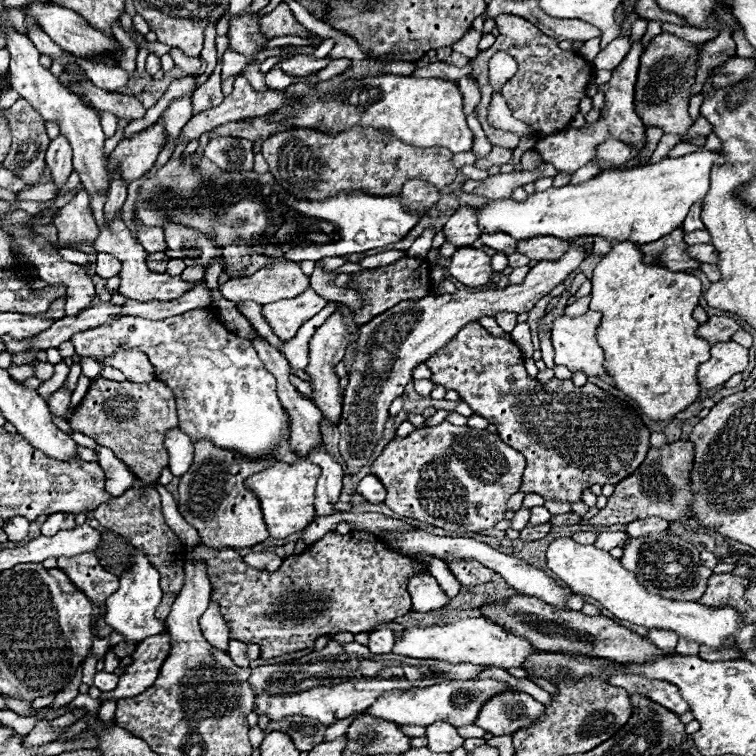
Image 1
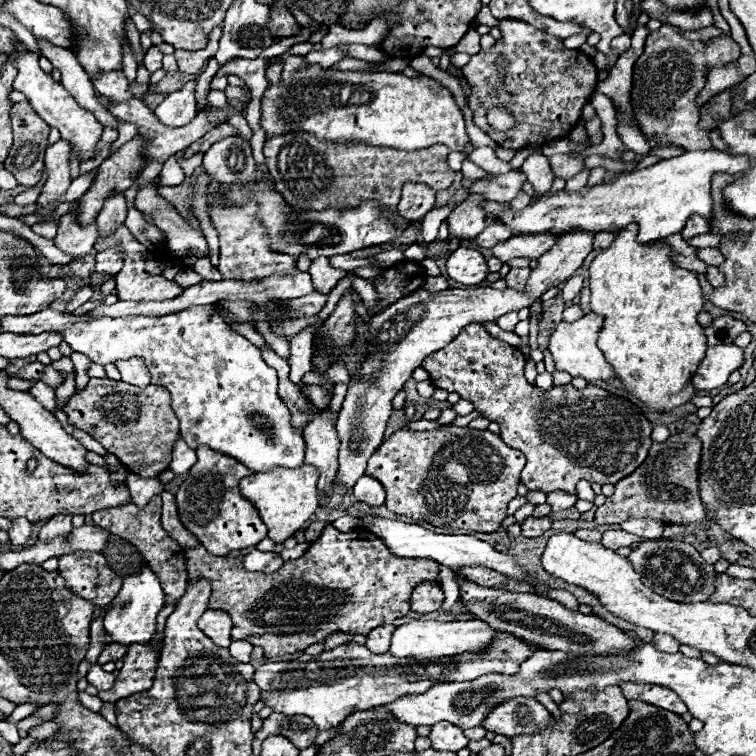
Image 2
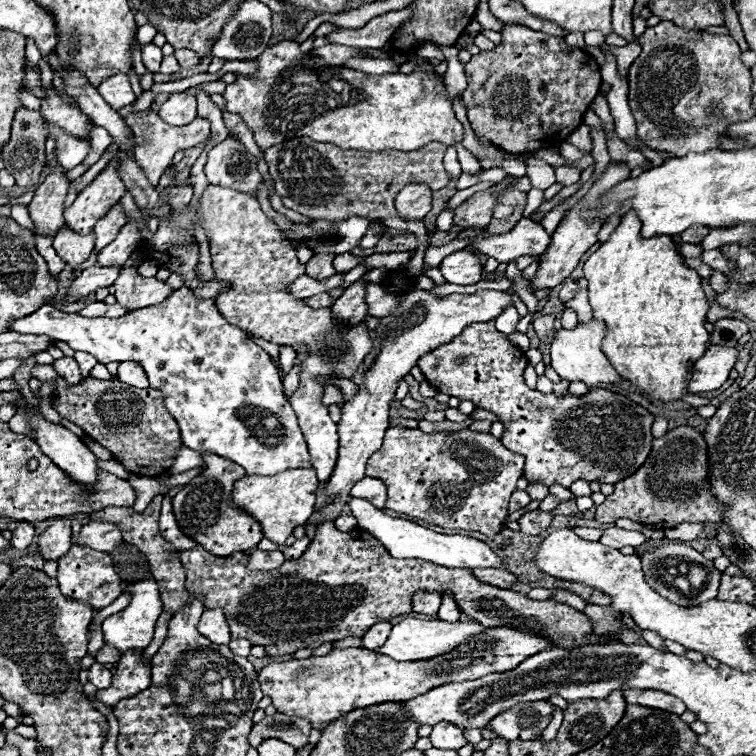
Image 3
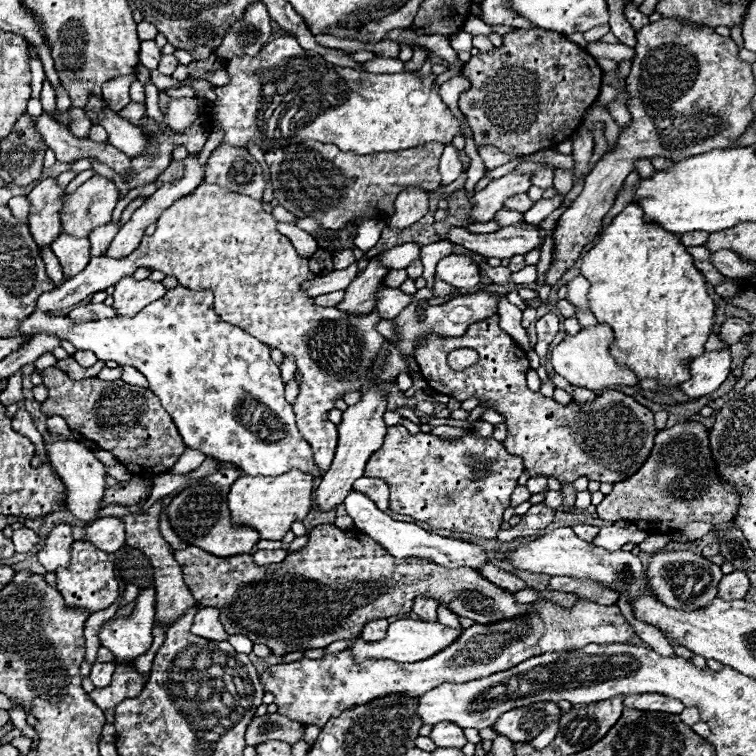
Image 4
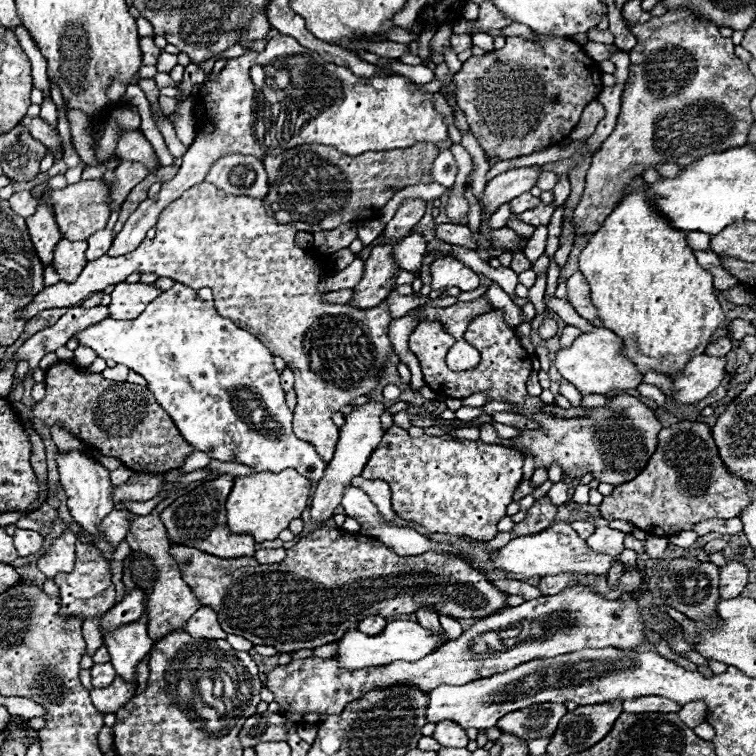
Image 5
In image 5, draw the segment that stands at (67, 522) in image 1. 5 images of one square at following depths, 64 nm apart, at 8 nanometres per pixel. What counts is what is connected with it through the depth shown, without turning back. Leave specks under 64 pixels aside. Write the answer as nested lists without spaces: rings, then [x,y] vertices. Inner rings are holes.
[[[66,528],[50,544],[48,552],[38,560],[38,568],[46,574],[46,578],[54,578],[58,572],[72,572],[72,568],[74,568],[74,542],[76,542],[76,534]]]

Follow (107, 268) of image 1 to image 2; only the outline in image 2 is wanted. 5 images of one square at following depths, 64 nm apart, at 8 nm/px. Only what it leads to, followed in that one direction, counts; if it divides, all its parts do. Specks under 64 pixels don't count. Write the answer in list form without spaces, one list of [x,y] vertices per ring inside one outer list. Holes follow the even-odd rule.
[[[114,248],[98,252],[98,256],[96,256],[96,272],[104,272],[106,276],[116,276],[116,272],[120,272],[122,264],[124,264],[124,260]]]

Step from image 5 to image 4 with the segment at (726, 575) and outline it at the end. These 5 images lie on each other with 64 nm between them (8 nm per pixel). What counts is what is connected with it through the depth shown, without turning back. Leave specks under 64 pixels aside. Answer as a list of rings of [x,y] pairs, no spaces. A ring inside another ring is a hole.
[[[734,570],[732,574],[722,576],[722,580],[718,584],[718,596],[722,600],[746,598],[748,590],[750,590],[750,580],[748,580],[746,572],[740,572],[740,570]]]

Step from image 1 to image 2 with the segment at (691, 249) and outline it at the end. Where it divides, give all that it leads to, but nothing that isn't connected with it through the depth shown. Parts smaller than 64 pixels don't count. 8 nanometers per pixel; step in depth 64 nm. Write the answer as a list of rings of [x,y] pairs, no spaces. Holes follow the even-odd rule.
[[[696,248],[696,256],[712,266],[720,266],[724,262],[724,256],[718,252],[718,248]]]

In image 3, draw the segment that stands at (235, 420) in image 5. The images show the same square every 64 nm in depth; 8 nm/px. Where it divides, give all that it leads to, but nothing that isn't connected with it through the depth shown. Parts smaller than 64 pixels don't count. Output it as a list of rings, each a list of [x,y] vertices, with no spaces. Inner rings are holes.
[[[188,288],[172,292],[162,304],[130,312],[120,318],[84,318],[66,314],[50,304],[44,304],[32,316],[12,320],[10,330],[20,334],[46,334],[54,340],[70,344],[76,352],[92,354],[98,364],[108,362],[138,362],[148,374],[150,386],[164,392],[164,406],[176,418],[182,430],[182,444],[198,452],[214,452],[240,464],[248,476],[272,476],[282,470],[310,468],[308,448],[302,438],[296,414],[282,394],[282,380],[270,356],[256,346],[240,328],[228,324],[216,310],[214,300],[198,302]]]

